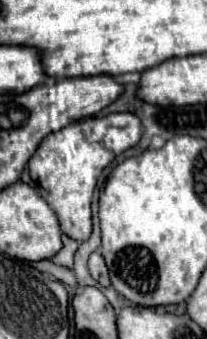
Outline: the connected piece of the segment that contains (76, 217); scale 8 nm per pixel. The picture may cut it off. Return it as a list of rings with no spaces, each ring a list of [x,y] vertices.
[[[129,112],[79,120],[43,138],[41,146],[29,160],[29,174],[37,184],[37,192],[57,214],[63,234],[77,242],[85,242],[91,236],[91,198],[97,178],[105,166],[127,148],[133,148],[139,138],[141,120]]]

